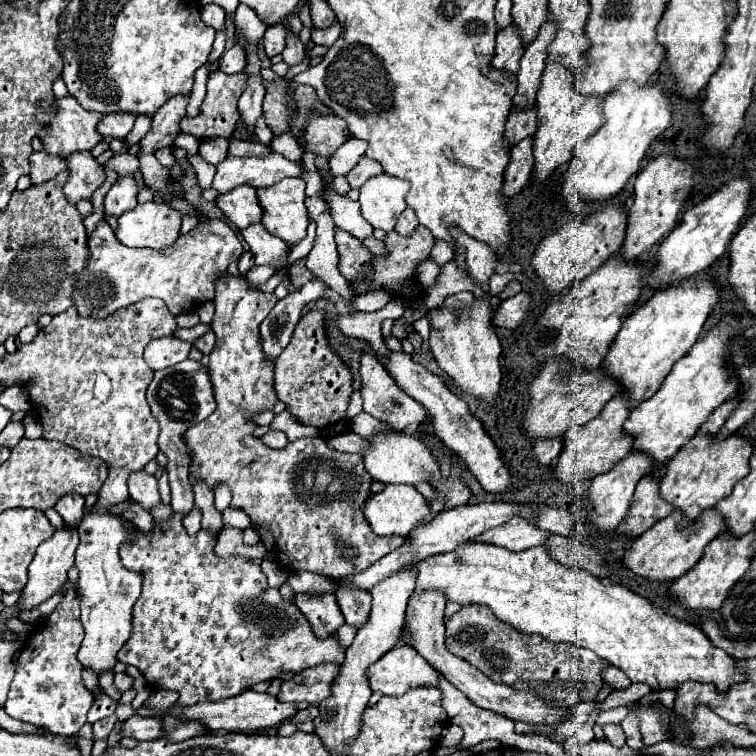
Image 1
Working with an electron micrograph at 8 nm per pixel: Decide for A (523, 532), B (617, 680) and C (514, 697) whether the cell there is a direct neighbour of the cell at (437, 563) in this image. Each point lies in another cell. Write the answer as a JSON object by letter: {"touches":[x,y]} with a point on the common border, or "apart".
{"A":{"touches":[505,547]},"B":{"touches":[621,670]},"C":{"touches":[433,591]}}

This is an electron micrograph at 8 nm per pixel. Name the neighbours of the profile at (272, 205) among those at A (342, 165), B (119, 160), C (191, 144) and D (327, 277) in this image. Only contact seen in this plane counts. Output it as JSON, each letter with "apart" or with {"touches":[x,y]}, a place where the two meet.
{"A":"apart","B":"apart","C":"apart","D":{"touches":[306,208]}}

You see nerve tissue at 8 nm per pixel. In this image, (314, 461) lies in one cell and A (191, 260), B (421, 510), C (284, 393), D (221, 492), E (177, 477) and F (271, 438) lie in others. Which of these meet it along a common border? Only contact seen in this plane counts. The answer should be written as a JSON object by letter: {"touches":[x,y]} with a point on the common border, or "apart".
{"A":{"touches":[214,284]},"B":{"touches":[371,527]},"C":{"touches":[273,382]},"D":{"touches":[229,487]},"E":{"touches":[214,399]},"F":{"touches":[271,447]}}

